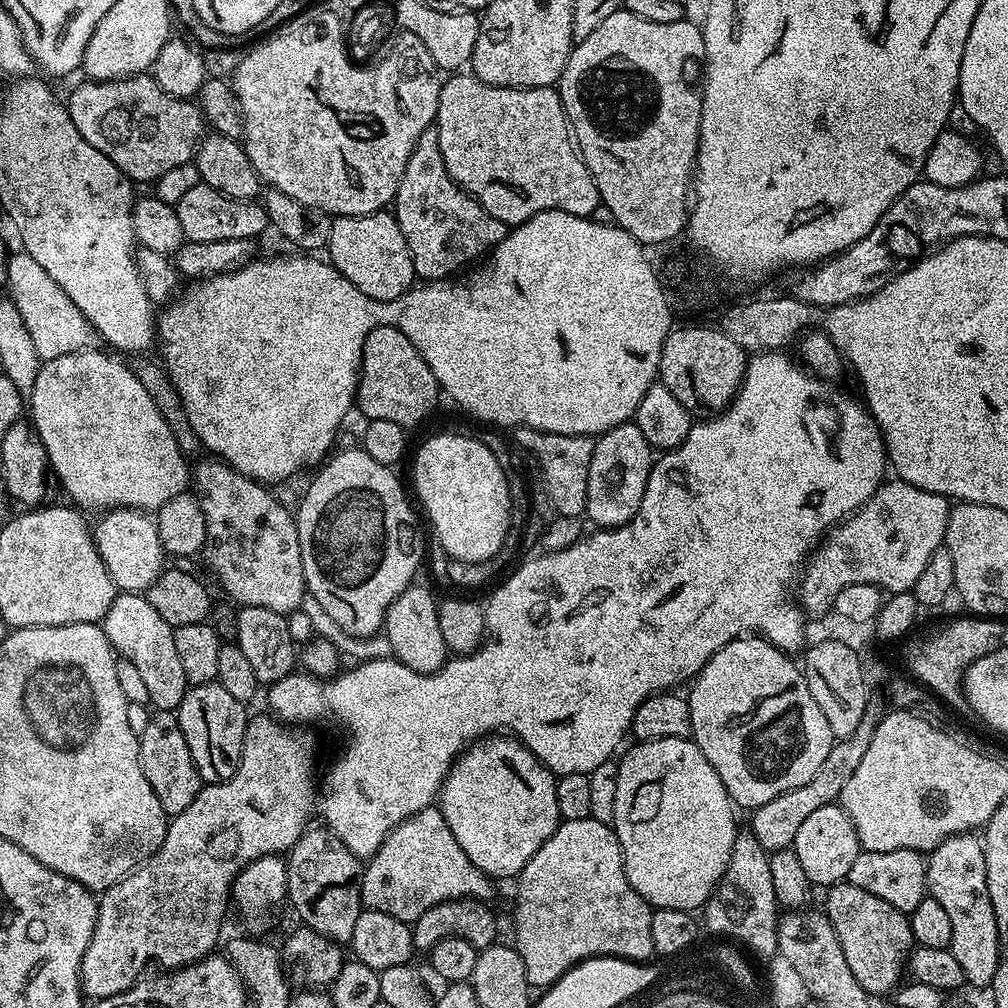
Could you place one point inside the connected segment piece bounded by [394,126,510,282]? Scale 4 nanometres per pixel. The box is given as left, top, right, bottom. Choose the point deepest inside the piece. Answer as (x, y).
(444, 227)

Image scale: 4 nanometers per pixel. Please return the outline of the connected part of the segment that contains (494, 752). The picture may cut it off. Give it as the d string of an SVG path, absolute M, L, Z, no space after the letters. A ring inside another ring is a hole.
M492 734L487 738L477 740L453 764L452 769L448 771L447 780L444 781L444 785L440 788L438 807L442 818L446 818L446 826L450 826L450 834L454 834L454 842L458 842L458 846L462 846L466 858L470 858L470 862L474 862L474 866L478 866L478 870L482 870L490 878L497 878L496 876L516 878L519 877L520 871L526 866L526 862L530 862L530 858L534 858L534 854L538 854L542 842L546 842L546 838L550 838L550 834L554 834L556 827L562 823L558 814L557 779L556 773L550 771L520 739L511 734Z

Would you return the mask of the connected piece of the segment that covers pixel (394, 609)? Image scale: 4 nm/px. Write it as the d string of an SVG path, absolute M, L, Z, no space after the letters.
M407 588L384 613L383 635L388 635L391 655L415 672L437 672L449 659L446 642L442 642L442 630L438 626L437 597L432 597L424 588Z

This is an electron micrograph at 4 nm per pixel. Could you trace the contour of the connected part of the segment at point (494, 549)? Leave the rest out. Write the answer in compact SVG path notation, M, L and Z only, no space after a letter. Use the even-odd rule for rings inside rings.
M444 432L441 436L432 436L416 452L416 465L412 468L412 480L416 483L416 492L420 495L420 504L424 507L424 512L428 515L428 520L432 523L432 532L436 535L436 540L440 543L439 551L445 556L453 556L462 562L471 564L485 564L488 560L496 560L499 552L503 550L504 543L508 540L508 527L512 524L512 503L514 497L512 491L508 489L508 472L505 465L498 458L494 458L492 451L485 446L483 439L475 440L472 436L459 436L456 432Z

